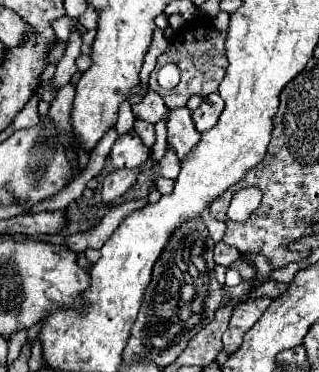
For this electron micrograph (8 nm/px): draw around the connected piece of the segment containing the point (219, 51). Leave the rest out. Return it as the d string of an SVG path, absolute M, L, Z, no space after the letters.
M198 16L192 22L186 22L184 28L180 30L178 38L172 36L172 42L170 42L168 50L162 56L158 56L158 66L176 64L182 70L178 86L168 90L168 92L164 92L160 88L160 84L156 82L156 76L150 76L150 90L158 92L168 108L184 106L192 94L208 96L210 92L216 92L220 80L224 78L226 66L228 66L228 60L224 56L224 36L226 36L226 32L214 32L212 20L208 16Z

